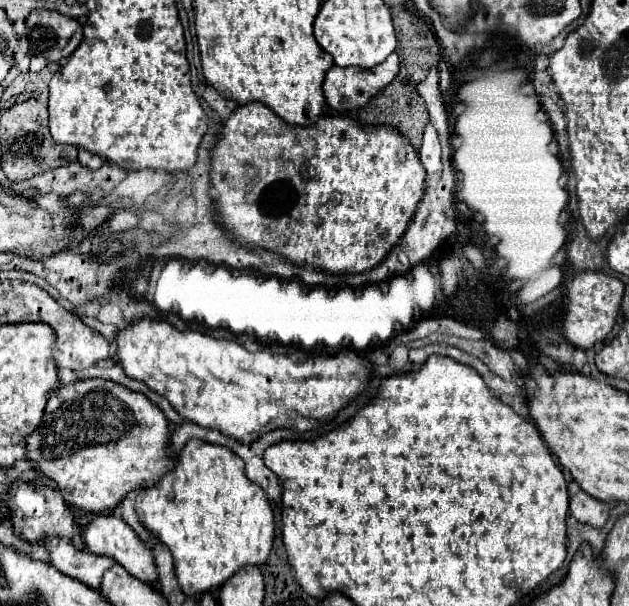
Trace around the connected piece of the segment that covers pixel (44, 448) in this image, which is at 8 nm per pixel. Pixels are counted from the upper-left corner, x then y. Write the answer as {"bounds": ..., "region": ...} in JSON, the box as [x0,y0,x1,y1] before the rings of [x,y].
{"bounds":[28,379,176,513],"region":[[[84,379],[74,385],[52,389],[42,425],[28,437],[28,457],[38,463],[42,475],[58,483],[66,503],[90,513],[102,513],[106,509],[114,509],[128,491],[152,487],[160,481],[160,475],[176,469],[176,457],[168,453],[168,445],[168,419],[158,405],[148,401],[148,397],[106,379]]]}

